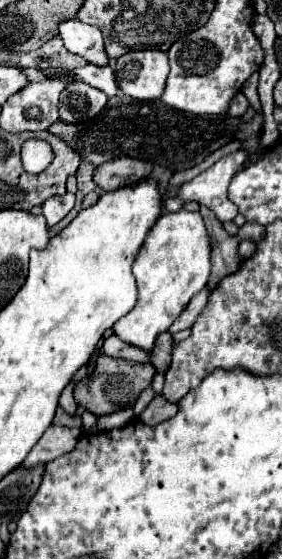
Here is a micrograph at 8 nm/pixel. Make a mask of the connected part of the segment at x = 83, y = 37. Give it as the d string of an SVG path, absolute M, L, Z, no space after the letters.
M73 18L73 20L61 22L59 38L63 40L69 52L85 58L89 64L107 66L109 58L107 58L107 52L103 46L103 34L99 28L83 24L77 18Z

